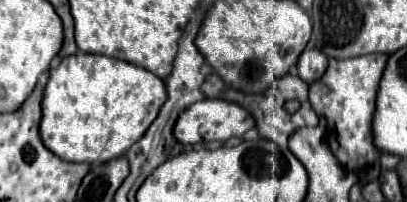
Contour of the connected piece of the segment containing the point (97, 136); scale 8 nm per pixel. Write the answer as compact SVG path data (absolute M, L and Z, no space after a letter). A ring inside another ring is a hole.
M77 52L69 58L63 58L61 64L49 72L49 82L43 96L43 118L41 118L41 138L43 144L61 160L67 162L107 162L123 156L149 128L157 118L167 90L165 82L159 76L153 76L149 70L101 56L101 54L83 54Z

